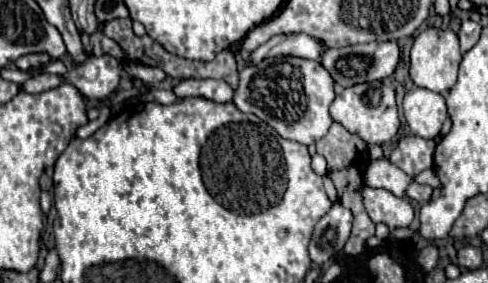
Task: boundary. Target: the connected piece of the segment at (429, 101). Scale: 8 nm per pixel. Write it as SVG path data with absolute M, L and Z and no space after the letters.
M414 87L406 93L402 109L410 131L424 139L436 139L448 117L444 97L420 87Z

